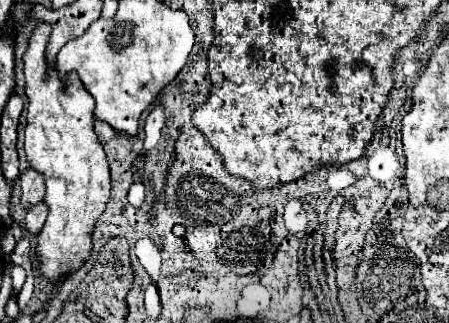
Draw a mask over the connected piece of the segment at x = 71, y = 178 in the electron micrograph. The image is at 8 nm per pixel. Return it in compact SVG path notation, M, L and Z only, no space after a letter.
M40 22L34 28L28 48L22 56L26 74L26 156L28 164L44 174L48 218L38 234L38 260L40 272L48 280L64 278L82 266L90 256L90 232L94 222L104 212L110 196L110 170L102 144L94 134L94 100L86 92L76 72L68 72L64 78L56 66L46 58L46 44L52 26Z

